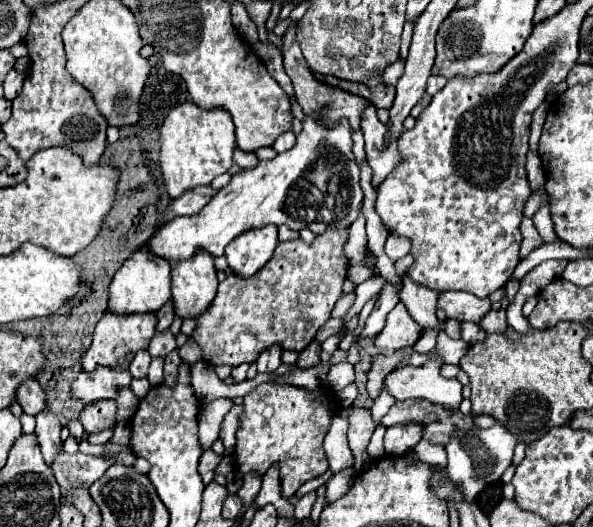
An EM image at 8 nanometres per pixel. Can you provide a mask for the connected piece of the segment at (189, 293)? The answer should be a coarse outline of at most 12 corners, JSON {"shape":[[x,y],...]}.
{"shape":[[209,252],[173,264],[181,318],[213,302],[219,282]]}

